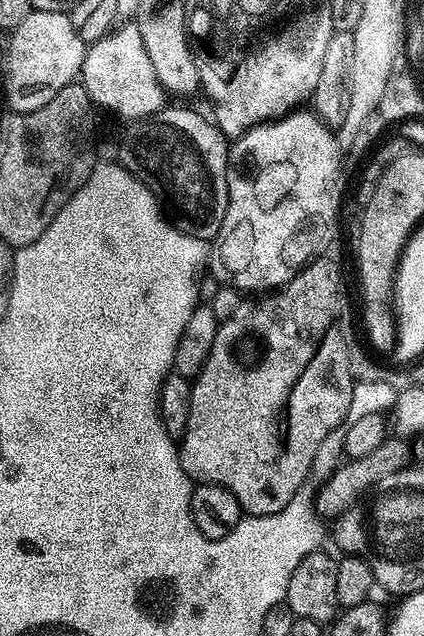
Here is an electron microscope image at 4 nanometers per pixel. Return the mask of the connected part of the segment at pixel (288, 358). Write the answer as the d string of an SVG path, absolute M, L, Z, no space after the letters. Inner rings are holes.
M324 257L315 258L305 266L301 272L296 273L290 281L282 288L270 292L268 295L261 295L258 301L249 302L249 299L242 300L238 310L235 311L226 321L220 322L215 335L215 343L211 343L211 355L207 355L207 363L192 378L191 384L191 415L187 415L187 431L179 438L179 452L181 455L181 466L190 482L202 485L218 485L231 495L241 505L242 514L251 517L262 517L263 515L275 515L295 499L295 495L303 488L306 488L308 477L313 473L313 460L327 435L331 435L336 429L345 425L345 416L351 407L351 391L353 384L349 382L350 369L345 369L345 345L341 342L341 333L337 333L335 315L341 313L341 304L337 302L337 275L340 269L335 267L332 259ZM248 333L258 333L265 340L265 358L258 363L254 369L243 369L237 362L237 344L244 339Z

